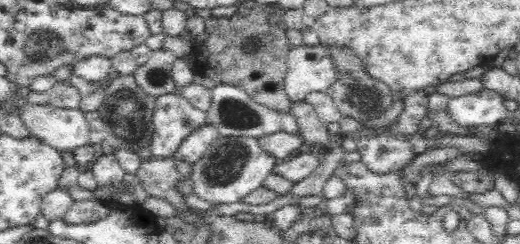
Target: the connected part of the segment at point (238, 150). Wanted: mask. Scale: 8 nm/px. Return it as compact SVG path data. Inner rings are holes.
M219 136L210 145L210 148L206 150L206 153L196 163L191 164L192 174L189 179L192 181L192 186L194 187L193 194L200 197L200 199L208 201L208 203L212 203L212 205L230 205L240 202L244 196L248 196L250 192L254 192L254 190L258 190L258 188L262 187L264 180L276 168L276 164L277 160L262 148L257 138Z

